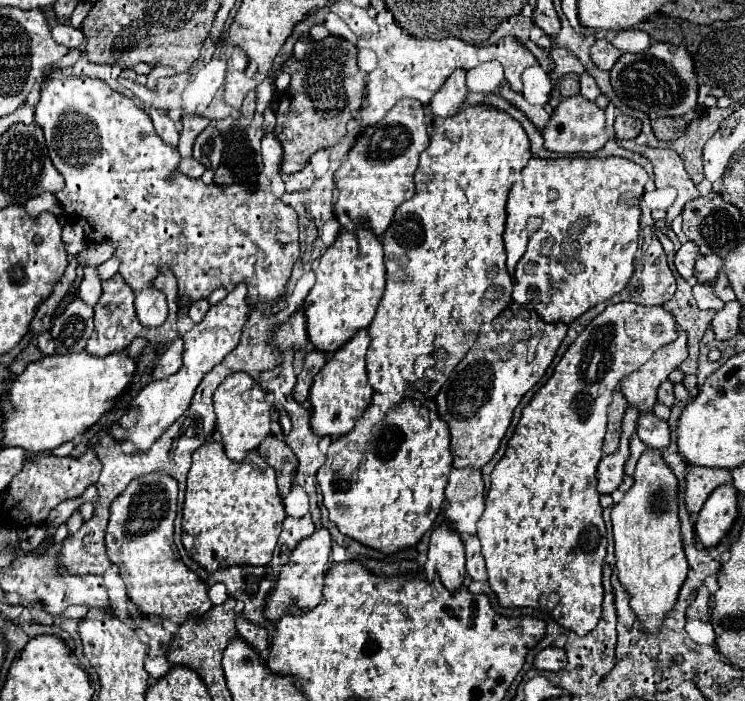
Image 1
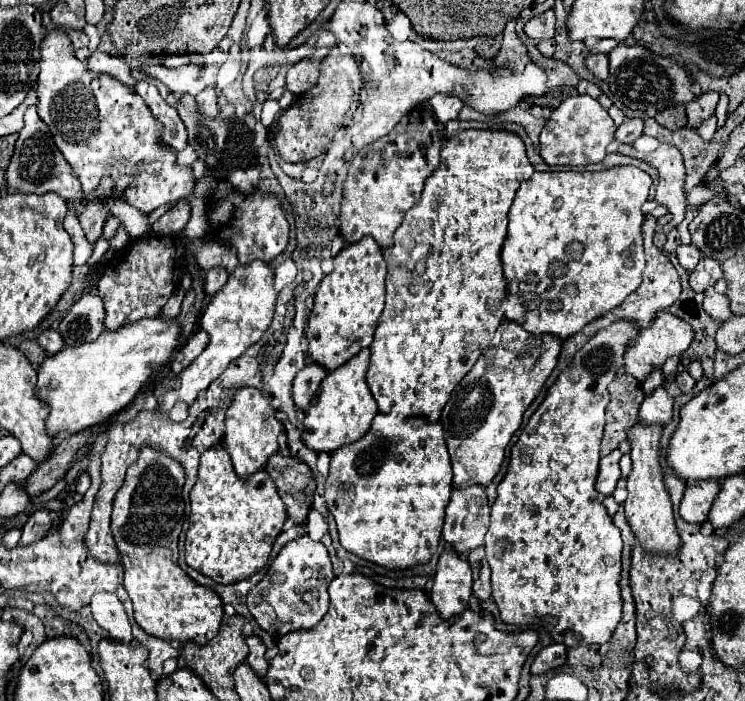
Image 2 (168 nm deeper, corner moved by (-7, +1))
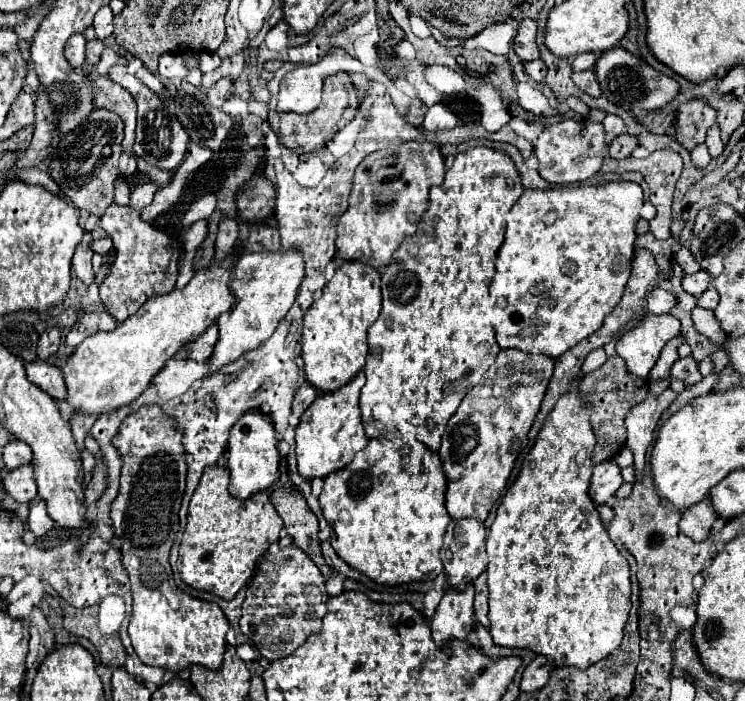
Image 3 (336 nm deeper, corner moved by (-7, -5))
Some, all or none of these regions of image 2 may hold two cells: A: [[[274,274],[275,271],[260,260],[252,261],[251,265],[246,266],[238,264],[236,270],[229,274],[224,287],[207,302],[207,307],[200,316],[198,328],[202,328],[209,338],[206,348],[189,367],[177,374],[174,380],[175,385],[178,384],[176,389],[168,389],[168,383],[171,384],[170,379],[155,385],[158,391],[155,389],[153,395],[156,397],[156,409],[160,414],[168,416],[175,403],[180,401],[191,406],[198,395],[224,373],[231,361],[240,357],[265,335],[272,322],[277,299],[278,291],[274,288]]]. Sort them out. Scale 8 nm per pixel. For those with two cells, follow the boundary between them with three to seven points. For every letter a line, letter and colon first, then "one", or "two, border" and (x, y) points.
A: one

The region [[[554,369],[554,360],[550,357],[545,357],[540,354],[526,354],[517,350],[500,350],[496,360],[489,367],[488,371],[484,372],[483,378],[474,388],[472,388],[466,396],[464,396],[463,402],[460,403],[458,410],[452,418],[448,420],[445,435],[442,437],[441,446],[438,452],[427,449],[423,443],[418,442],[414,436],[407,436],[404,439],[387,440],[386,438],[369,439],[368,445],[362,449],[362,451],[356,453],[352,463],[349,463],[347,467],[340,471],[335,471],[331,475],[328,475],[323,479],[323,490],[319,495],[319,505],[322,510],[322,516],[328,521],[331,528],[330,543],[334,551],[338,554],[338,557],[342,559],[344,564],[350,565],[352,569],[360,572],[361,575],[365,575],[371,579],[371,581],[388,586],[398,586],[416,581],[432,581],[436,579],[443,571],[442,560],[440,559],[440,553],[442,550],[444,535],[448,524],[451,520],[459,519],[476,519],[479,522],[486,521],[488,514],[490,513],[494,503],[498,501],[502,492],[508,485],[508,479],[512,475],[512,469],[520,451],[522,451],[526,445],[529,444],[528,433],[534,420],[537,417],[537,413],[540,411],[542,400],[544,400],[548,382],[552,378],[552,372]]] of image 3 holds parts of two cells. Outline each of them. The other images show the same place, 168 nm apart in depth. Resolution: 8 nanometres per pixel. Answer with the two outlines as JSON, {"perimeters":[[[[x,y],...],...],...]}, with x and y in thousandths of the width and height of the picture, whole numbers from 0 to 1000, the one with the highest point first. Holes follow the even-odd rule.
{"perimeters":[[[[686,498],[671,499],[644,546],[623,565],[611,592],[601,599],[587,645],[599,683],[597,728],[601,728],[605,742],[632,739],[650,745],[663,718],[672,712],[698,643],[710,633],[709,618],[725,586],[742,526],[744,514],[738,509]]],[[[546,622],[542,626],[519,628],[518,625],[495,626],[494,635],[486,643],[478,646],[472,660],[456,672],[450,672],[434,683],[434,699],[428,706],[428,720],[432,728],[432,736],[440,743],[444,753],[443,775],[454,795],[462,805],[470,806],[472,812],[483,816],[498,826],[498,829],[521,836],[534,836],[558,829],[580,829],[585,826],[595,815],[591,789],[593,785],[596,763],[601,748],[605,746],[601,728],[597,728],[597,700],[599,683],[593,670],[593,659],[587,645],[573,641],[568,632],[561,631],[556,622]]]]}

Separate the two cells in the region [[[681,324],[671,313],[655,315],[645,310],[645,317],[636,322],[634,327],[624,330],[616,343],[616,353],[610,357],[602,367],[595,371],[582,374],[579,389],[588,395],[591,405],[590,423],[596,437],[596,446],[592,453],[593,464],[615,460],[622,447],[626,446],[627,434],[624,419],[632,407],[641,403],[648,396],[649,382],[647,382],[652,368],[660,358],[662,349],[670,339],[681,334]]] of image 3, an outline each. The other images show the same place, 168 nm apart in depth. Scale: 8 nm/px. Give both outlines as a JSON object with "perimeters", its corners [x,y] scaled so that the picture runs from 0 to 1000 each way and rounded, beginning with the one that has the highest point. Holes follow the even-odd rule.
{"perimeters":[[[[866,442],[866,452],[834,475],[827,504],[838,512],[844,532],[870,542],[891,492],[914,476],[913,469],[914,462],[901,447],[879,449]]],[[[830,505],[819,509],[808,524],[781,534],[781,536],[777,555],[781,562],[791,566],[791,576],[793,578],[792,603],[800,623],[795,659],[796,662],[805,662],[817,655],[826,656],[827,649],[835,643],[835,638],[840,636],[842,619],[838,598],[848,581],[860,575],[870,565],[871,545],[844,532],[838,512]]]]}

